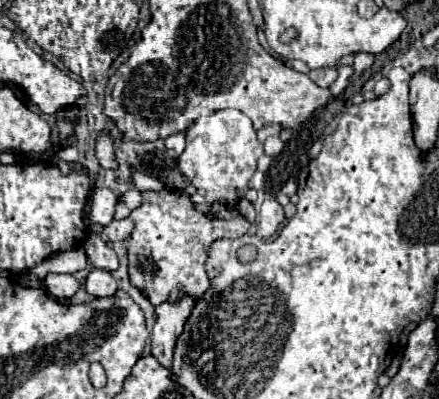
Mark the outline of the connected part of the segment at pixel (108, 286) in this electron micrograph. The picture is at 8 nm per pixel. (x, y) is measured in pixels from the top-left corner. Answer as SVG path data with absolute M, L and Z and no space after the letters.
M92 270L86 278L86 292L92 298L110 298L118 290L114 276L106 270Z

